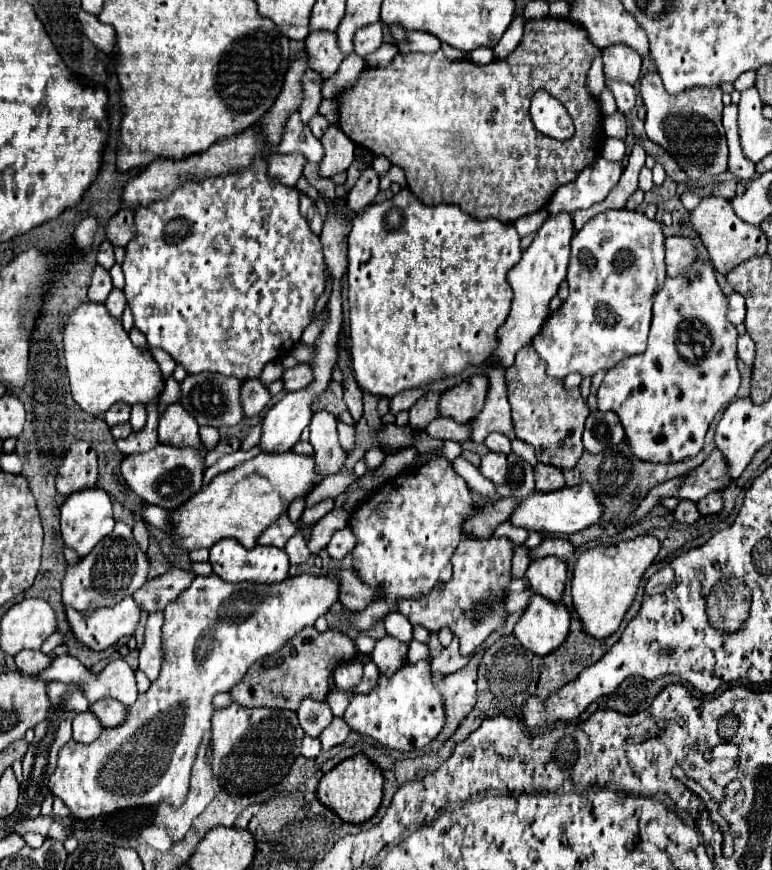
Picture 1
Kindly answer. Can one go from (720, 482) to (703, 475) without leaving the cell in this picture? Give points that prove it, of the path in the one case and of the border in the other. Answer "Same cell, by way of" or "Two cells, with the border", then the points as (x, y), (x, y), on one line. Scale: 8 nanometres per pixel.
Same cell, by way of (712, 483)

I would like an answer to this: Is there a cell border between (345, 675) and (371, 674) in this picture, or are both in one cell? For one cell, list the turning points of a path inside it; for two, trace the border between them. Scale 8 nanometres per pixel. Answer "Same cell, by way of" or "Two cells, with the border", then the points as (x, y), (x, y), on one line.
Two cells, with the border (354, 692), (355, 687), (358, 687), (360, 685), (360, 682), (362, 681), (363, 665)

